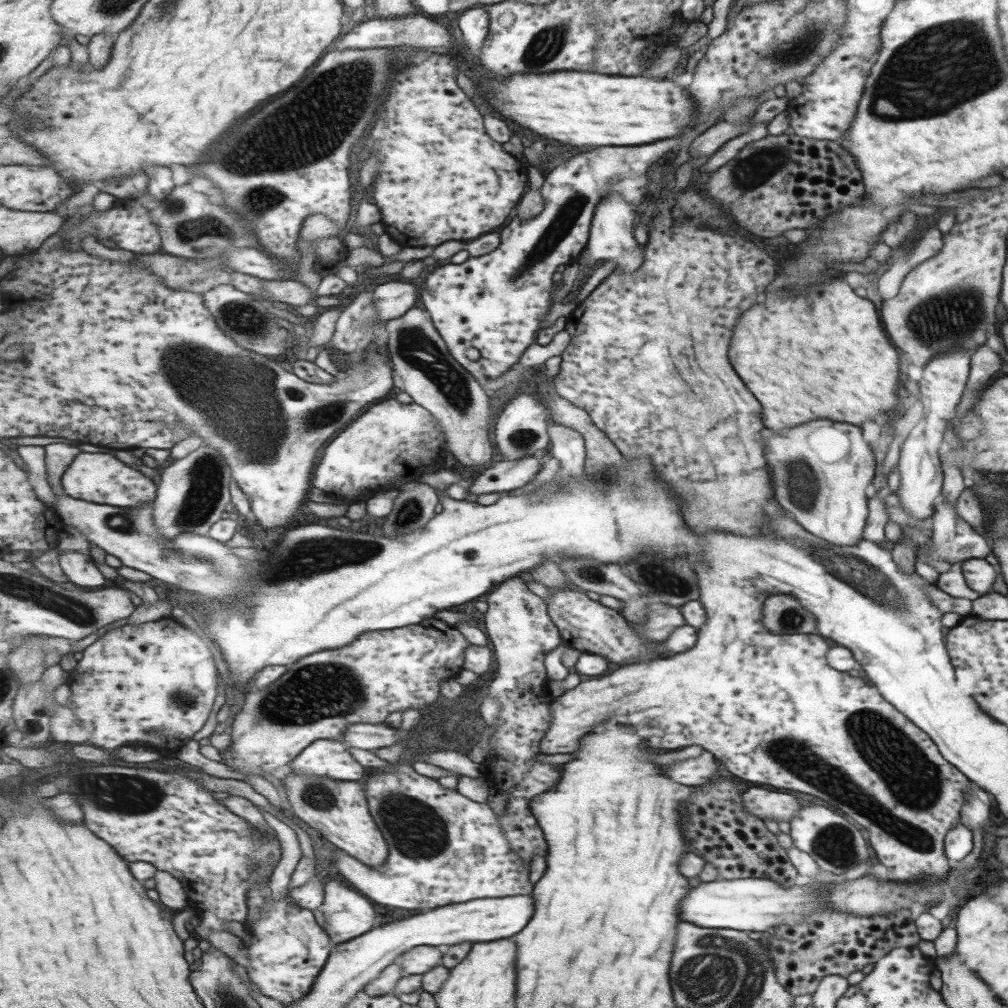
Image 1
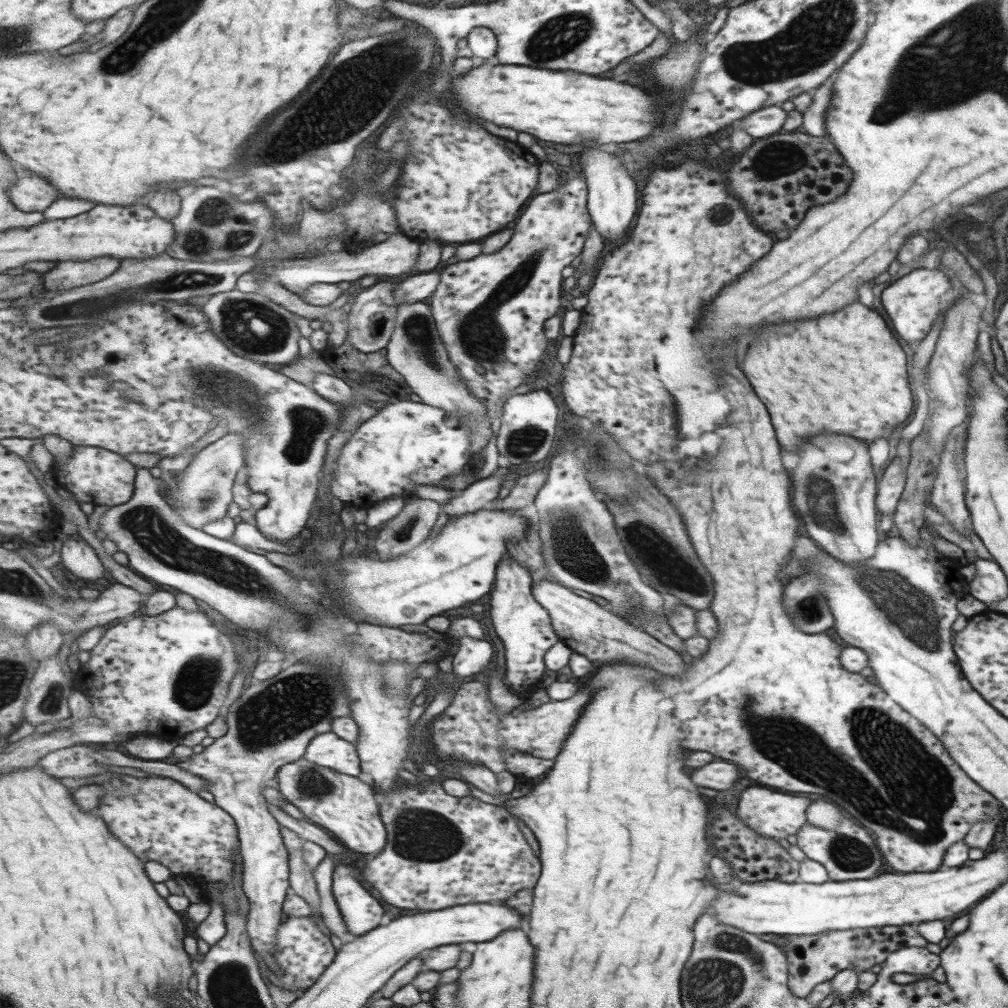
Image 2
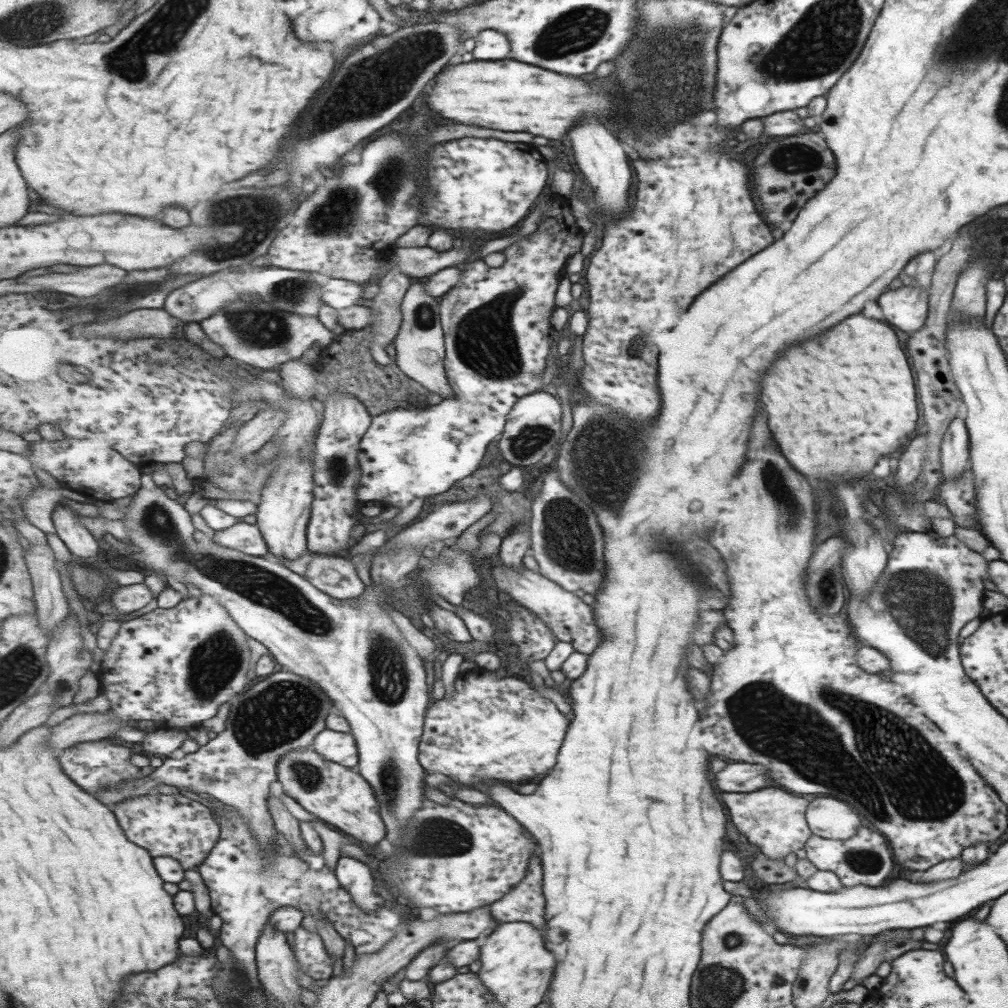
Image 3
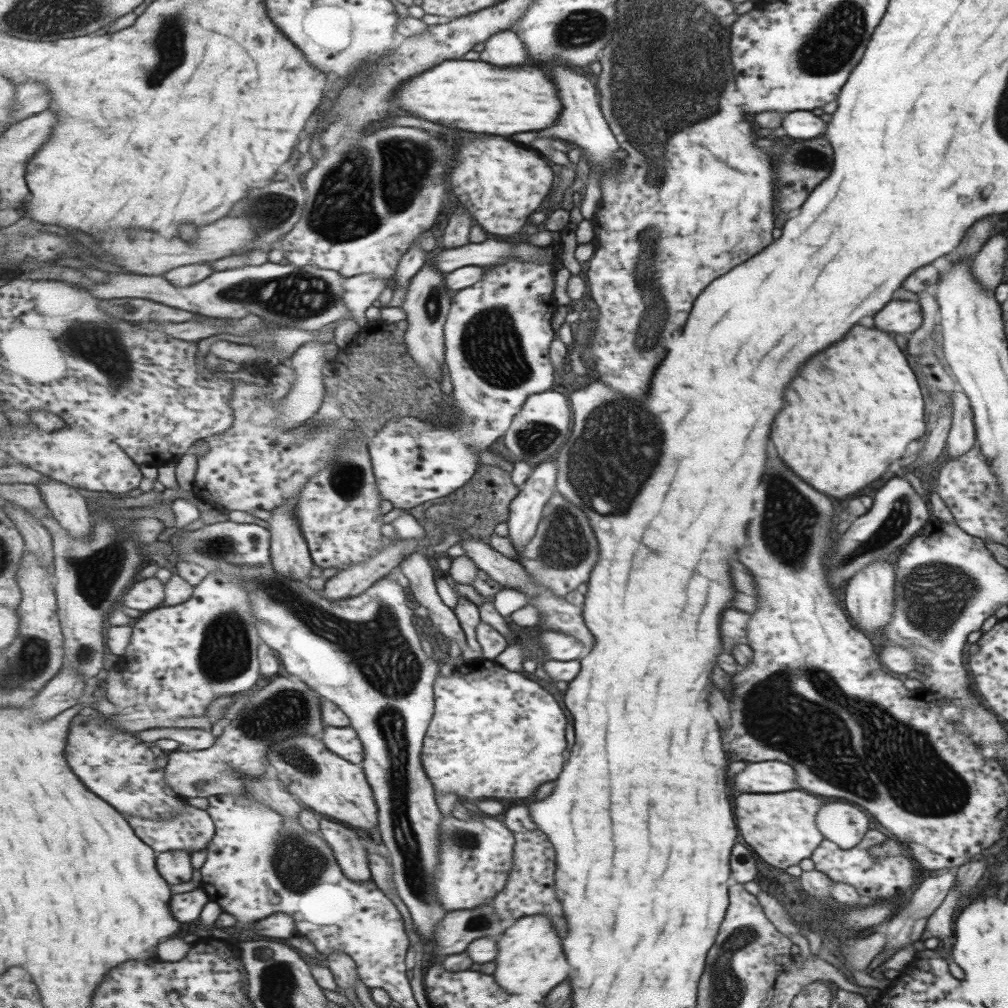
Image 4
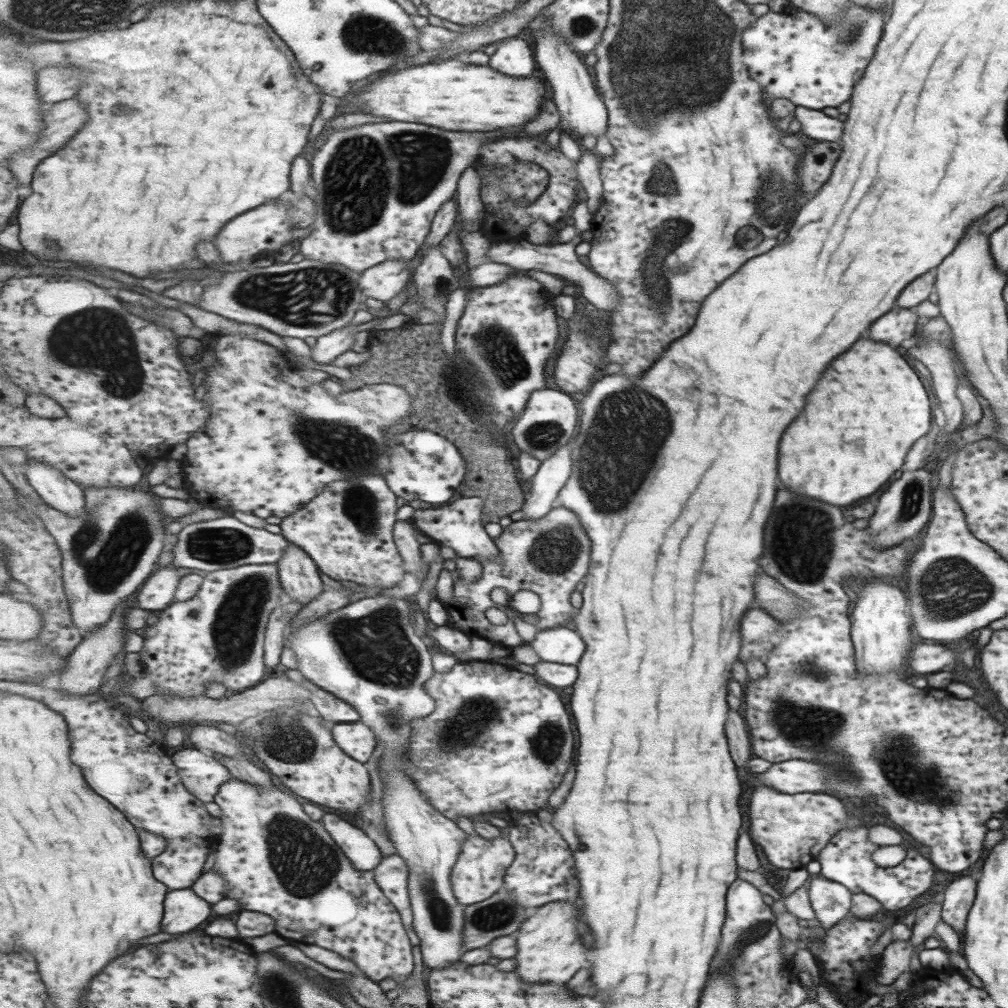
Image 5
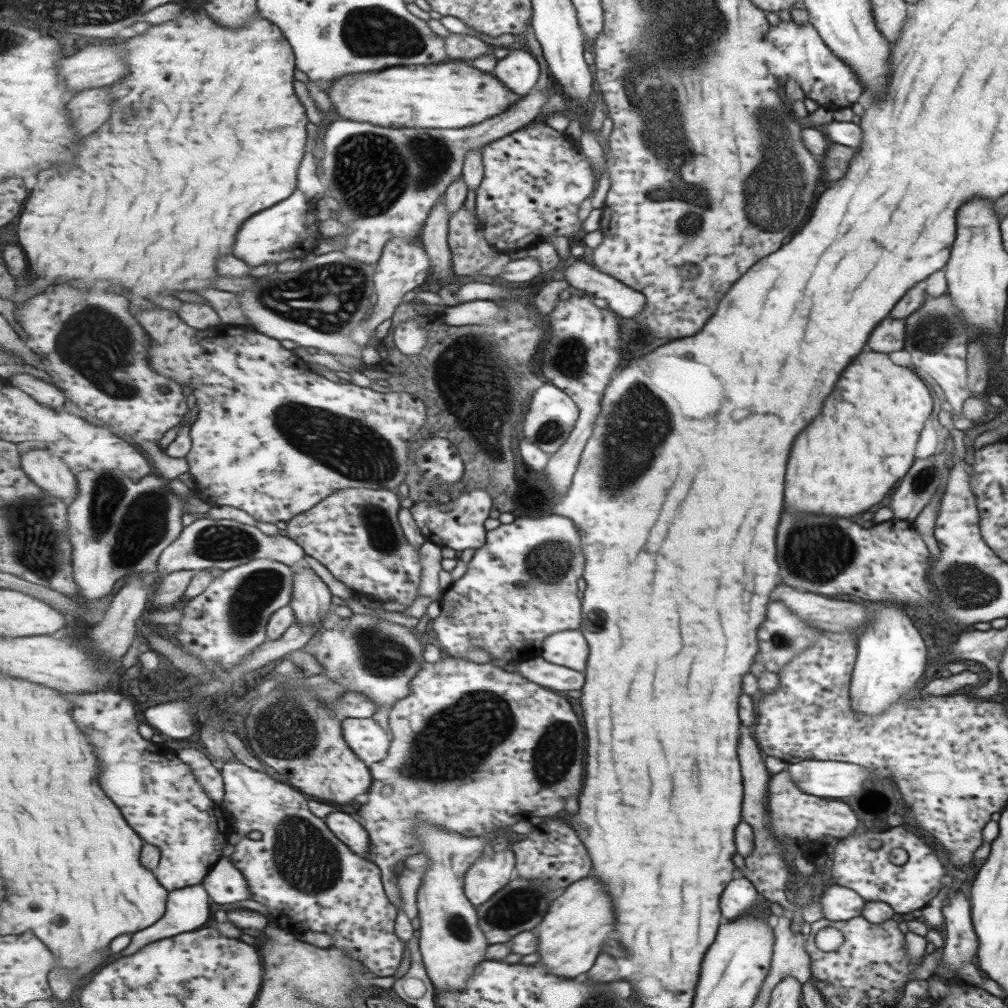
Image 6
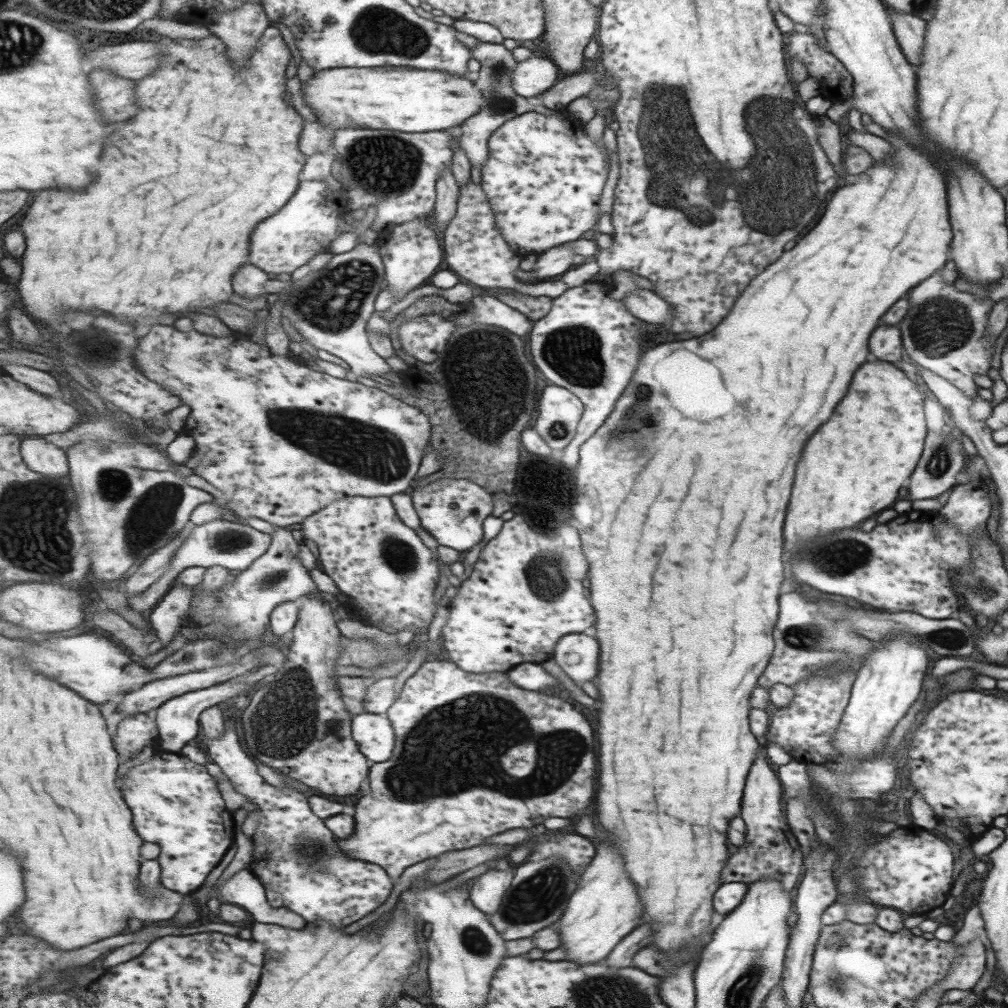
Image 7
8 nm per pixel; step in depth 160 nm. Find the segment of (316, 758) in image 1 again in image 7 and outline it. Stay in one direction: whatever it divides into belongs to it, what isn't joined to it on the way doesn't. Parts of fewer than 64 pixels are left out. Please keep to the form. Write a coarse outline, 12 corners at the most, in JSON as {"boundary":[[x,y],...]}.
{"boundary":[[387,714],[354,715],[352,729],[369,760],[394,756],[397,734]]}

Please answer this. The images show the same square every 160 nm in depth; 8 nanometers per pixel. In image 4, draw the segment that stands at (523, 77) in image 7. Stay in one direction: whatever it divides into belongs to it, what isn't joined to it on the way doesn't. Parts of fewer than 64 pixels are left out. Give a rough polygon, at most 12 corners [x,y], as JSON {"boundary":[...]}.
{"boundary":[[511,30],[487,40],[481,60],[495,66],[527,62],[527,48]]}

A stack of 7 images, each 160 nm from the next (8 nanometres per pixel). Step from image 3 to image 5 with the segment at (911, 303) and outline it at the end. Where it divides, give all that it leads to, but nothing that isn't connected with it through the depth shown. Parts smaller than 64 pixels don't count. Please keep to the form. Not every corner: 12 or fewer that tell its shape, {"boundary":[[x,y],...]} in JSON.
{"boundary":[[908,308],[875,320],[869,338],[899,346],[915,334],[920,322]]}

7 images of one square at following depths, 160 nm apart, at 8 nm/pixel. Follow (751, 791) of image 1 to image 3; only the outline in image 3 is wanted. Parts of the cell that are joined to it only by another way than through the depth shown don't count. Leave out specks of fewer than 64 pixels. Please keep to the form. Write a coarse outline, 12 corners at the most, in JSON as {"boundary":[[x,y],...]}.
{"boundary":[[765,787],[721,792],[731,822],[767,857],[803,848],[807,800]]}

